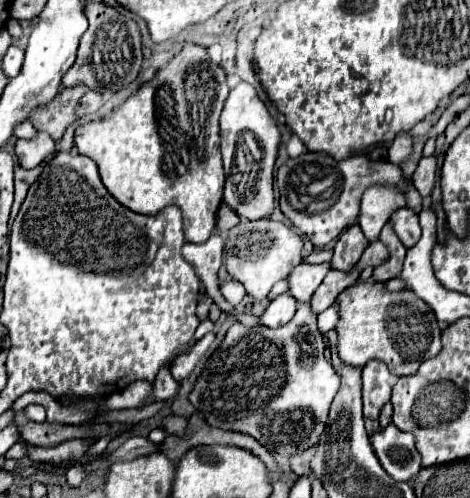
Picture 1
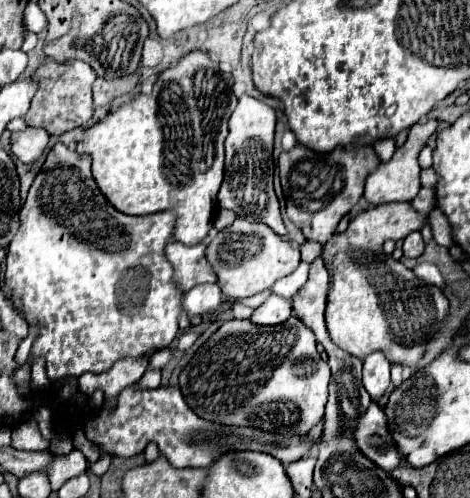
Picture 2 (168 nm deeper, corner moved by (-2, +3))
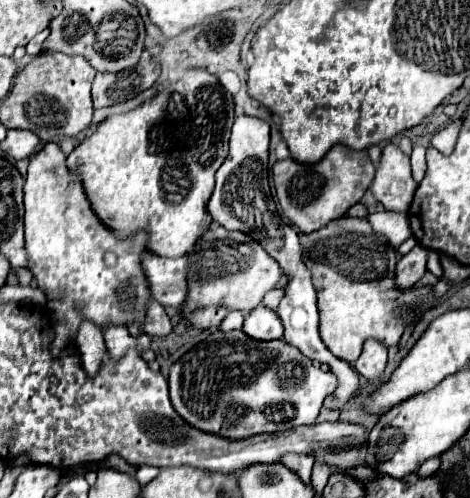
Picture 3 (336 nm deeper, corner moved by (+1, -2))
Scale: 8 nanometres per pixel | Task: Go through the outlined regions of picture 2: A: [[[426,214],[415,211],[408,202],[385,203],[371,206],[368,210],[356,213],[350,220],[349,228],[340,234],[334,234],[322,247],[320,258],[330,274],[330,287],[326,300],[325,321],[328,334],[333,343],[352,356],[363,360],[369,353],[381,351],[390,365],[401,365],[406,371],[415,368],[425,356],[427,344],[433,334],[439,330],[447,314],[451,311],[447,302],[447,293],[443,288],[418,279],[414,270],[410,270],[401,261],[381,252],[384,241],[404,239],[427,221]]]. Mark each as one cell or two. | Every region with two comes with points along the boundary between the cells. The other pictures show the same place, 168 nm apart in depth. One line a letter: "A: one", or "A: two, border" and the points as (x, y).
A: one

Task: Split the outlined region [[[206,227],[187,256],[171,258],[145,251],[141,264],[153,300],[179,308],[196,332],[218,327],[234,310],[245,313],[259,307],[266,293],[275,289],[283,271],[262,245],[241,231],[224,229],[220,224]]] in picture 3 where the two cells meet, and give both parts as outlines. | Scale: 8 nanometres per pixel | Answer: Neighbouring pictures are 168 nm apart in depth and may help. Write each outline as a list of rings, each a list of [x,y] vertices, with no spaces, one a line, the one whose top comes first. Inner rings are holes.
[[[212,224],[206,227],[204,234],[194,244],[193,249],[187,253],[186,282],[189,286],[189,294],[185,301],[185,306],[179,307],[184,319],[191,325],[191,329],[196,332],[218,327],[223,319],[234,310],[245,313],[259,307],[266,293],[275,289],[276,283],[283,276],[283,271],[272,259],[262,245],[258,244],[241,231],[230,231],[224,229],[220,224]]]
[[[145,251],[141,264],[153,300],[163,306],[185,306],[189,294],[186,282],[187,256],[171,258]]]

